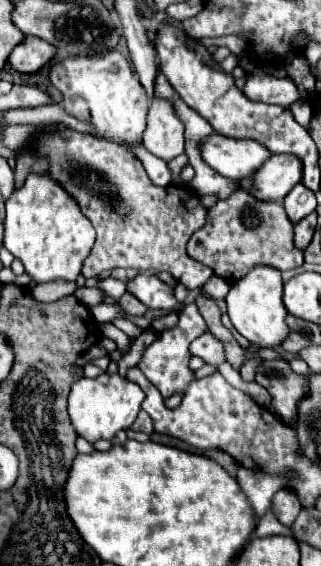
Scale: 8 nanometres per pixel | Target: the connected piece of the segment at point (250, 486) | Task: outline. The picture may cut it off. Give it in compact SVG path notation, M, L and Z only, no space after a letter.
M241 466L237 471L236 479L241 485L243 493L247 495L249 503L251 503L255 519L261 519L265 515L265 511L269 509L271 499L277 493L277 489L283 489L281 487L283 485L283 477L277 479L277 477L271 477L271 475L267 474L258 476L255 471Z

